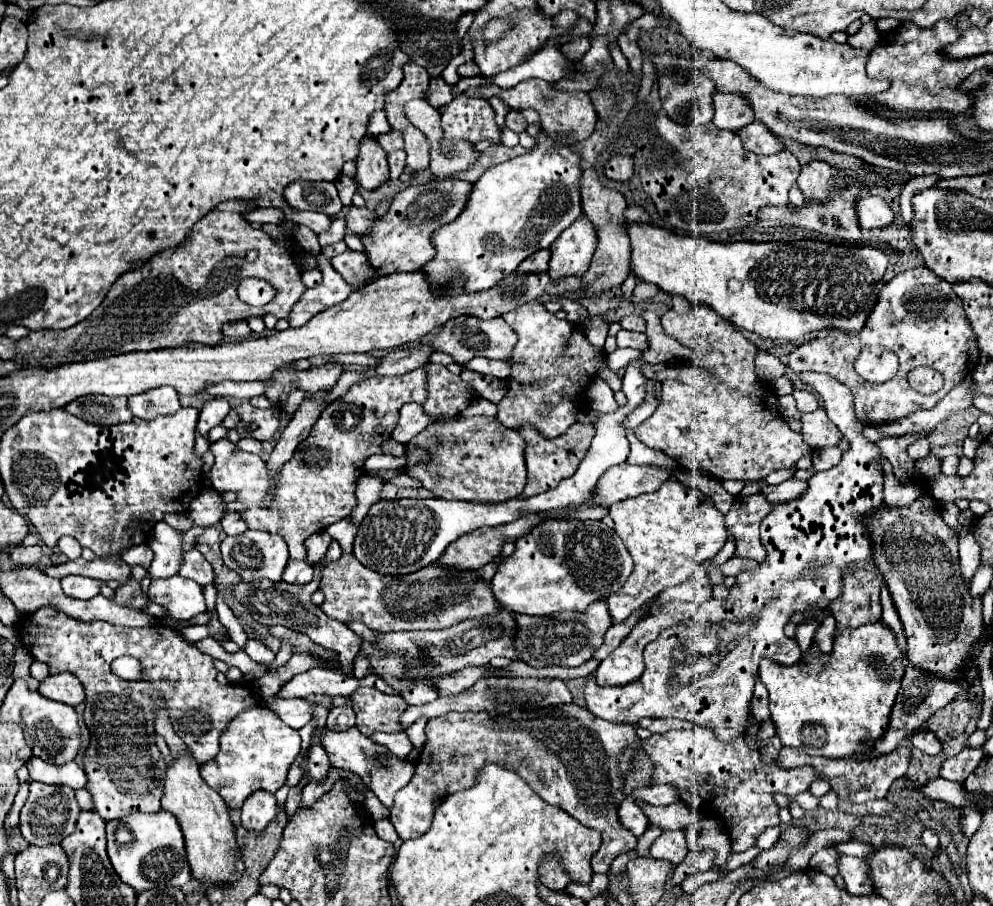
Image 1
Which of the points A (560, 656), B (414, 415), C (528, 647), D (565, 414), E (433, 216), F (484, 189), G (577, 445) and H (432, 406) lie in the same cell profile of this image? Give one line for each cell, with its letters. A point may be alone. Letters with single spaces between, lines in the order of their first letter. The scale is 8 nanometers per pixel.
A C
B
D
E
F
G
H

